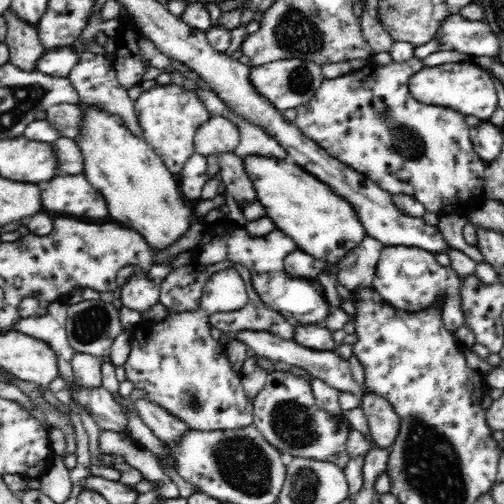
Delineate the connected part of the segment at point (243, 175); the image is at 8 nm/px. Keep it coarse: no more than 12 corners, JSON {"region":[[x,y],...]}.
{"region":[[222,154],[219,168],[225,190],[238,206],[259,202],[244,161]]}

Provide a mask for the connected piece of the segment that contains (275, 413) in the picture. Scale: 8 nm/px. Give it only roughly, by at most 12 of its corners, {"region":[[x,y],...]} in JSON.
{"region":[[271,371],[253,427],[285,459],[336,464],[352,423],[310,383]]}

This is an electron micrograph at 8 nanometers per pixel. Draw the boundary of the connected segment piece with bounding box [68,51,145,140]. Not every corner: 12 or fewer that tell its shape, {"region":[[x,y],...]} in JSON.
{"region":[[81,52],[68,78],[84,107],[118,117],[145,140],[135,101],[110,59]]}

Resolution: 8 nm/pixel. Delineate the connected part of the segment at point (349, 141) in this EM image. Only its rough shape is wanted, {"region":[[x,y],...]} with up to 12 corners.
{"region":[[412,57],[326,79],[295,124],[462,221],[487,163],[466,115],[411,94]]}

